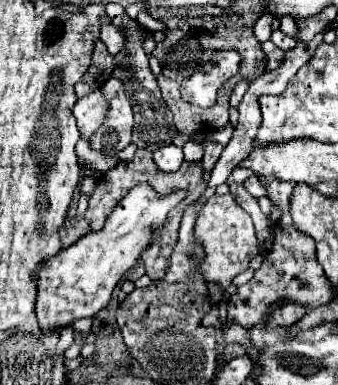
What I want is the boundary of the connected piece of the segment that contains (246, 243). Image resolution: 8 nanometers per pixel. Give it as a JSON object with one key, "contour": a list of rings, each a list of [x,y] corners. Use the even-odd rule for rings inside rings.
{"contour":[[[232,193],[212,195],[208,199],[196,221],[196,239],[204,245],[206,251],[206,257],[202,261],[202,273],[206,275],[206,281],[218,281],[222,287],[228,287],[238,273],[248,269],[250,259],[256,257],[260,249],[254,237],[252,217],[238,205]]]}

